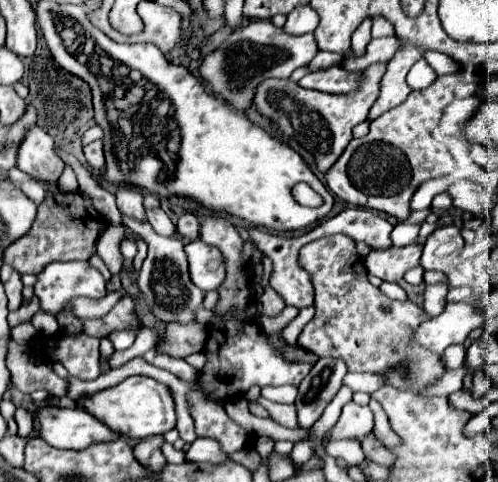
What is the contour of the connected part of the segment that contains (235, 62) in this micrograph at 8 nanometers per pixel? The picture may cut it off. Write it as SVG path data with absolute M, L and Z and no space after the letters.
M249 21L241 29L233 31L219 49L211 51L199 65L199 75L211 85L213 93L227 101L237 111L249 111L253 107L255 89L265 79L289 79L289 75L307 65L317 55L317 45L313 33L307 35L287 35L277 29L271 21Z

